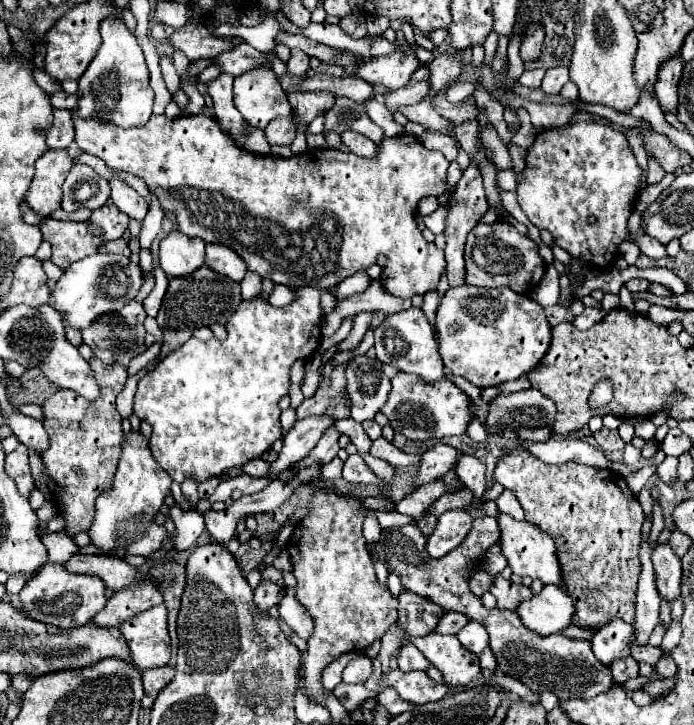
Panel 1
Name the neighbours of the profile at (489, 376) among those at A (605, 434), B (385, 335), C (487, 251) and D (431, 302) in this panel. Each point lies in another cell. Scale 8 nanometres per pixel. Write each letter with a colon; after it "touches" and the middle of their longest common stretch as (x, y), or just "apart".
A: apart
B: touches (440, 358)
C: touches (498, 287)
D: touches (435, 319)

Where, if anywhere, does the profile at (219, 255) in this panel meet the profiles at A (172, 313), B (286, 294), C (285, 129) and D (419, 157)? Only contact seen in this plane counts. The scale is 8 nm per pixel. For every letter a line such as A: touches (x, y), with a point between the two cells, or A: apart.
A: touches (221, 274)
B: apart
C: apart
D: touches (232, 250)

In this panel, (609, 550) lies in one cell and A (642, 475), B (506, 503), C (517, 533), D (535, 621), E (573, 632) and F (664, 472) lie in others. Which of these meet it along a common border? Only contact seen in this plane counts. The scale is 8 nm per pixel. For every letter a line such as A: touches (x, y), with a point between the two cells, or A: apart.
A: touches (629, 488)
B: touches (518, 501)
C: touches (554, 546)
D: touches (573, 603)
E: touches (584, 627)
F: apart

